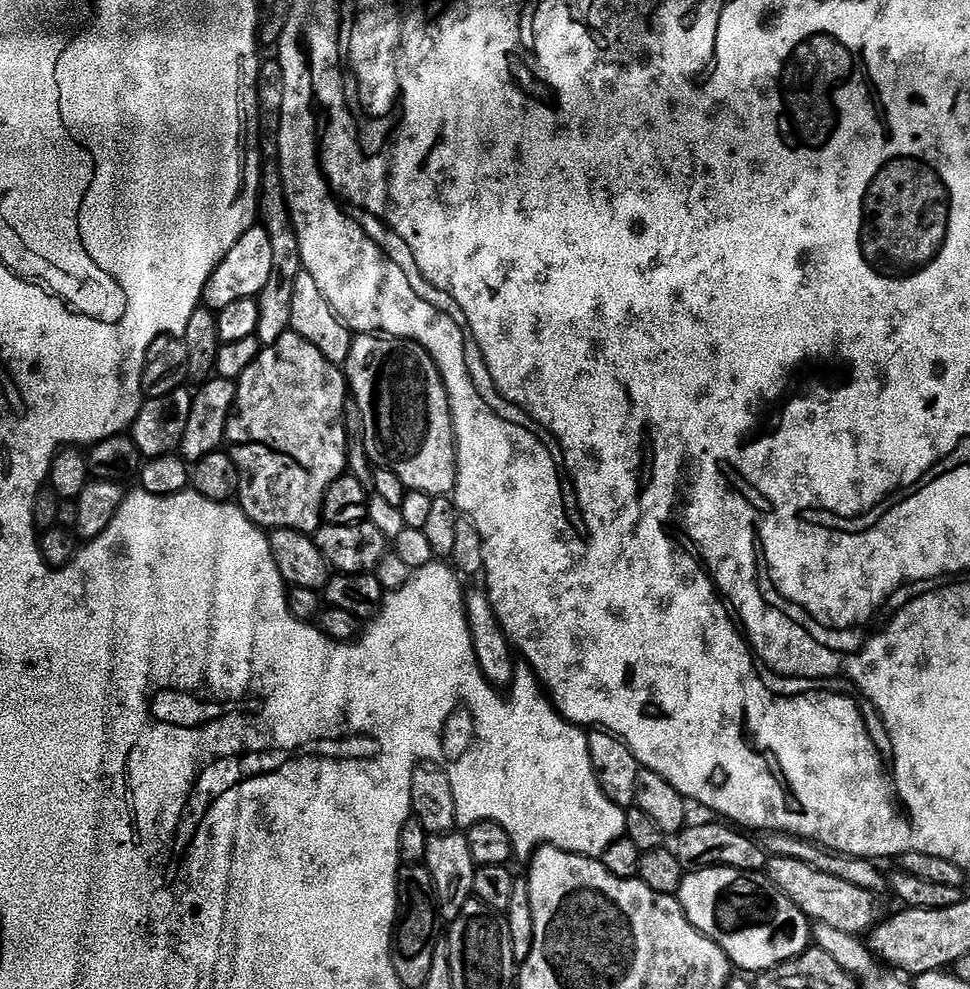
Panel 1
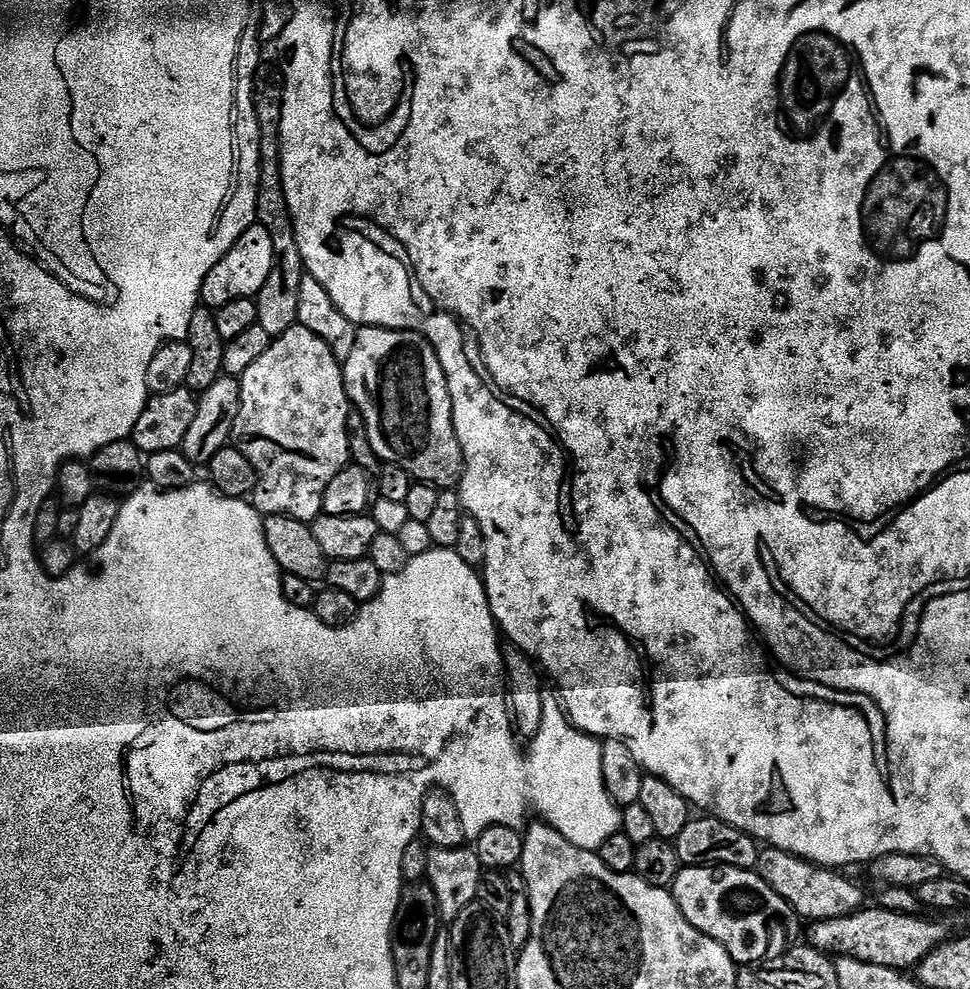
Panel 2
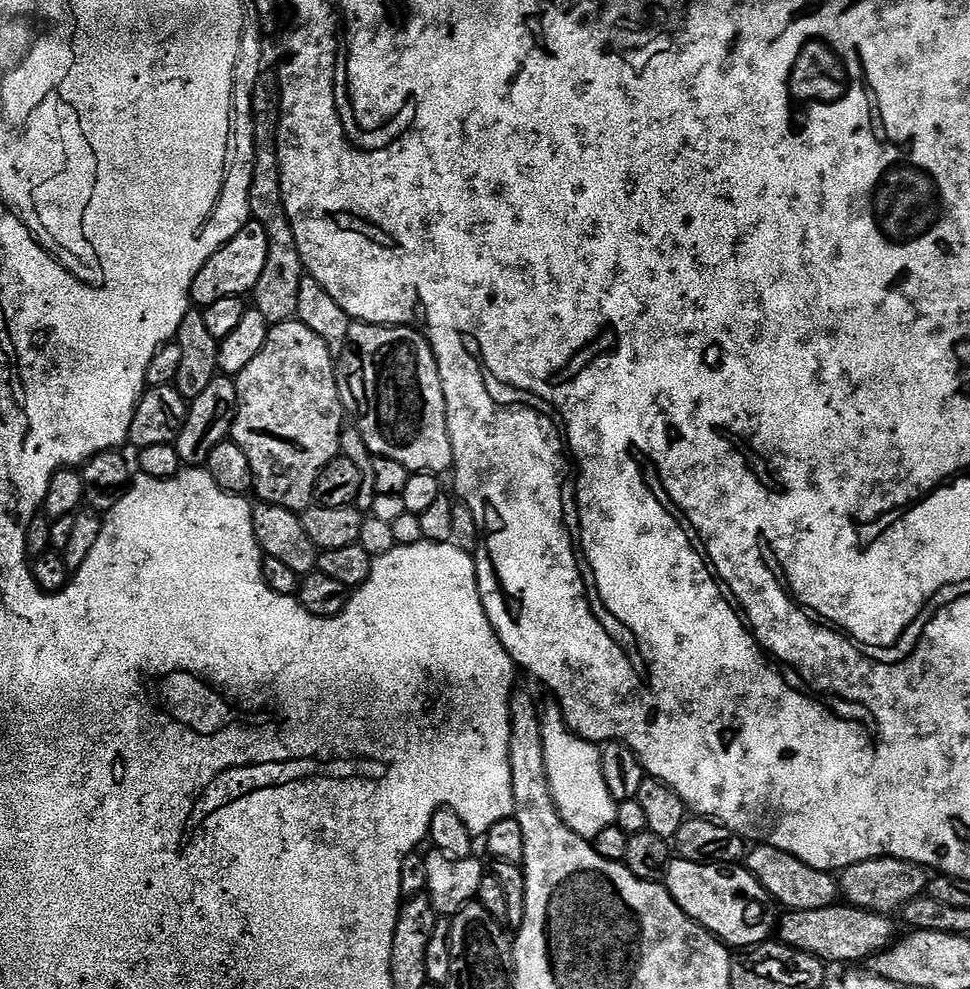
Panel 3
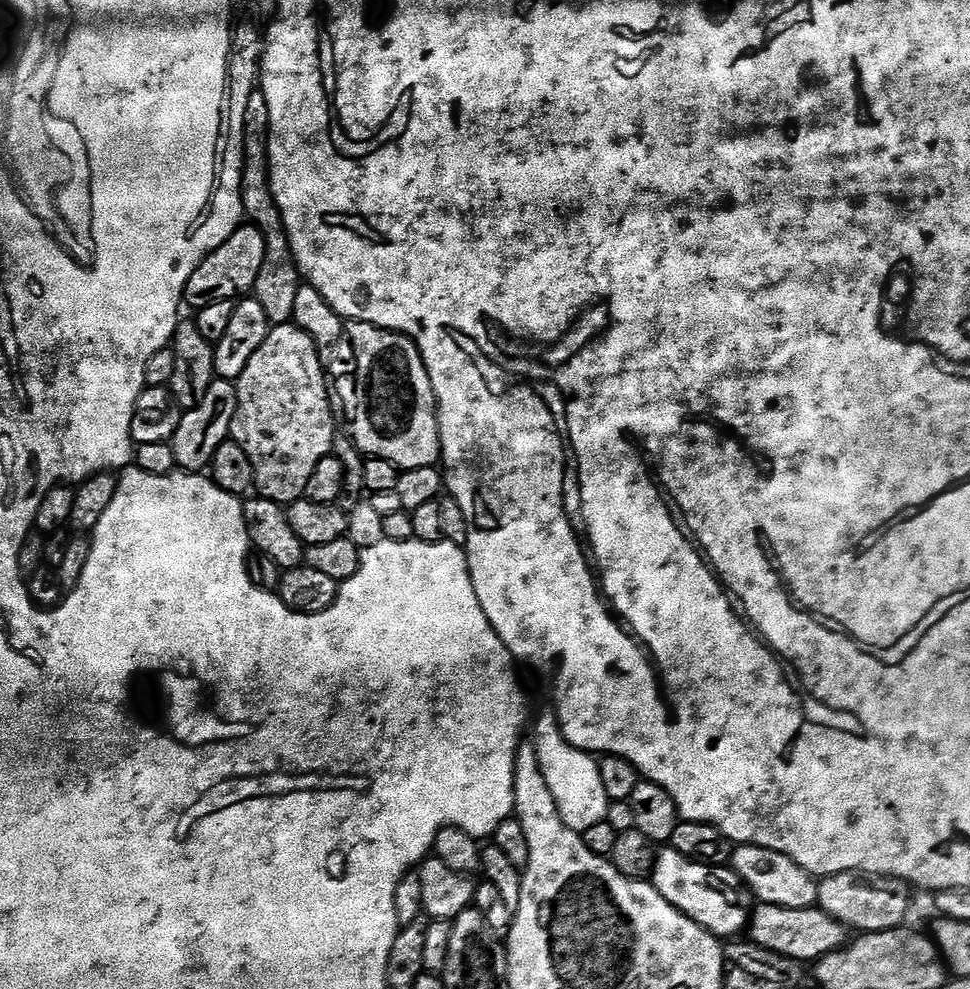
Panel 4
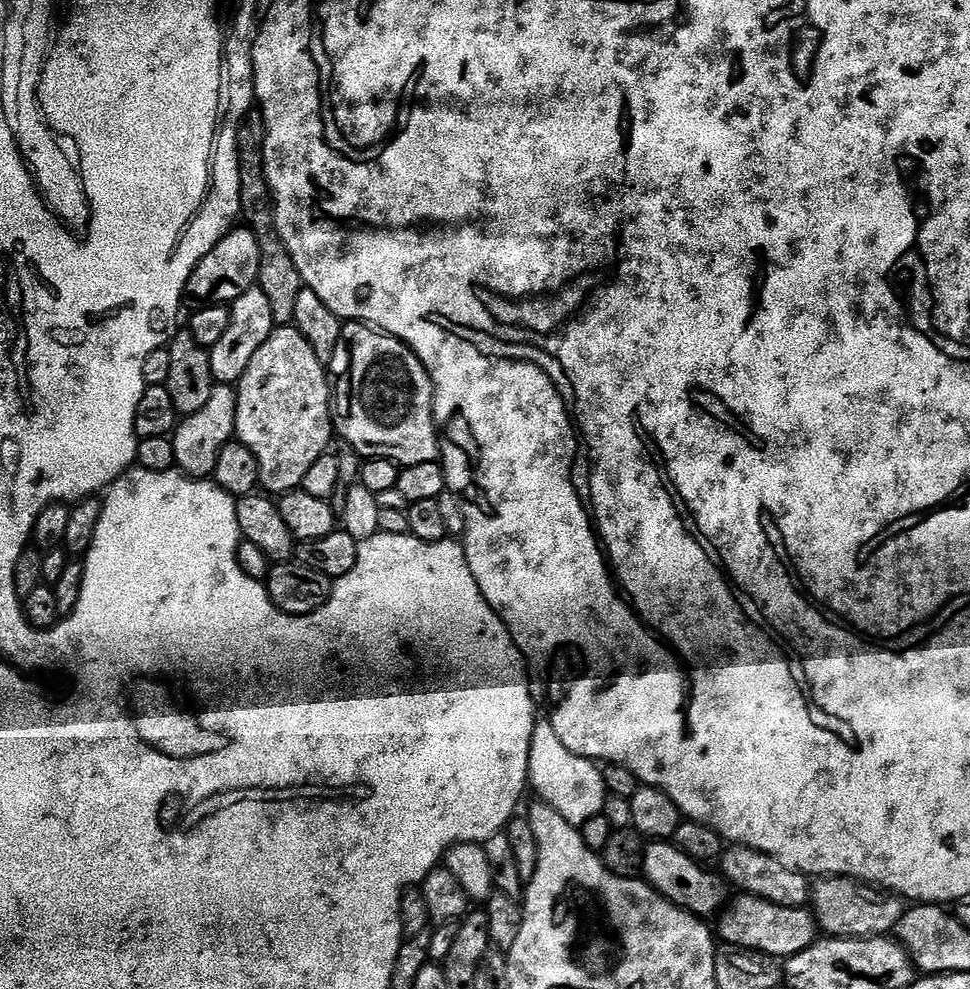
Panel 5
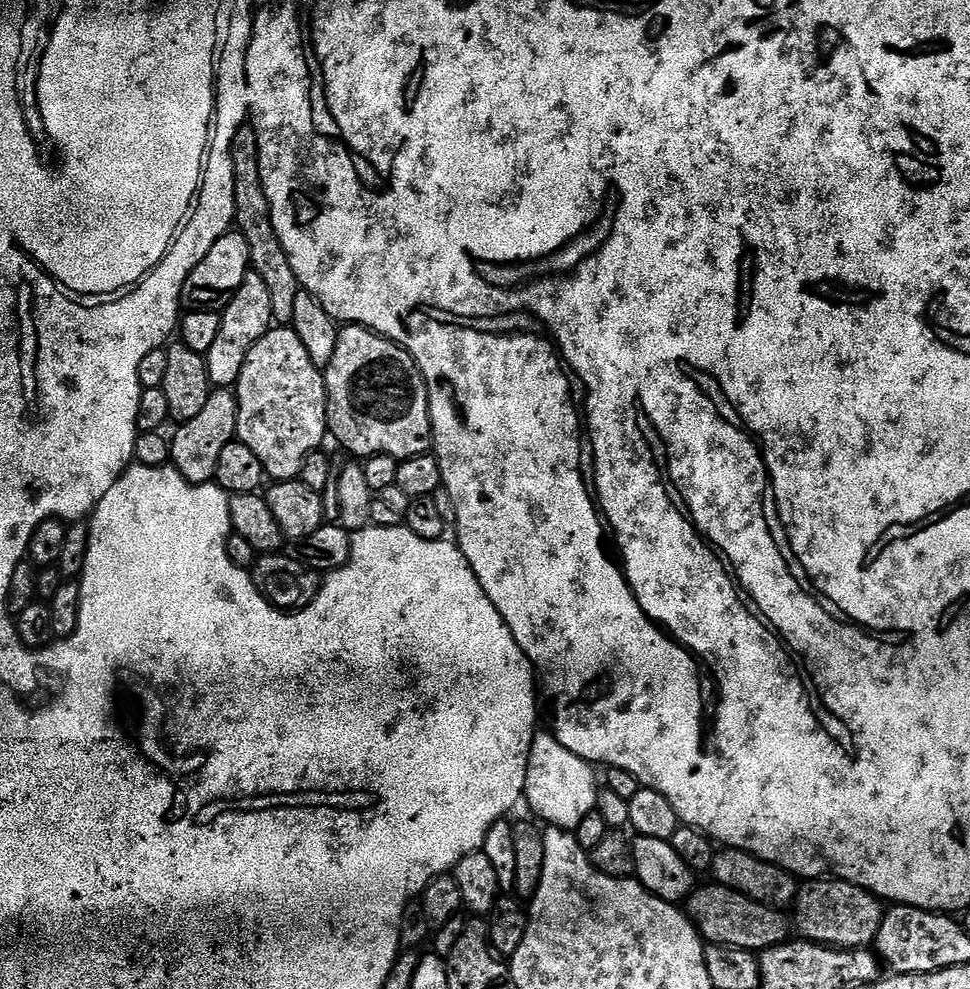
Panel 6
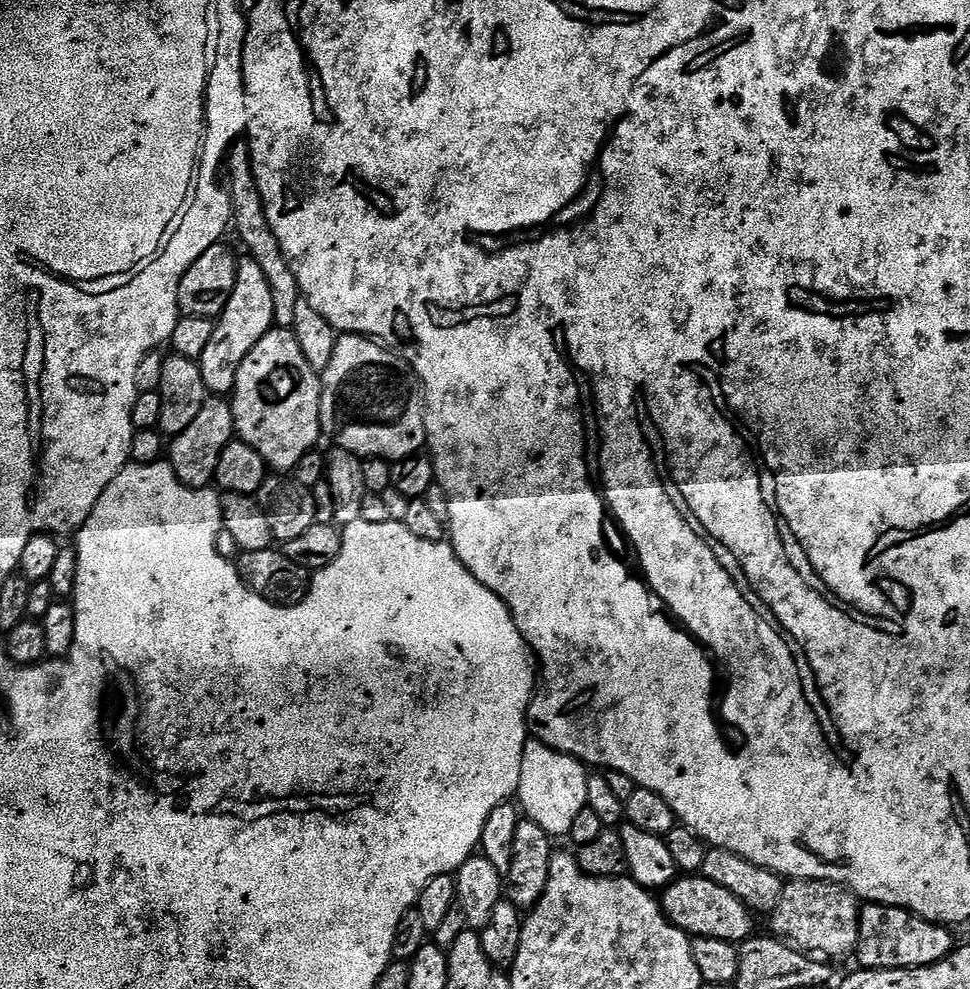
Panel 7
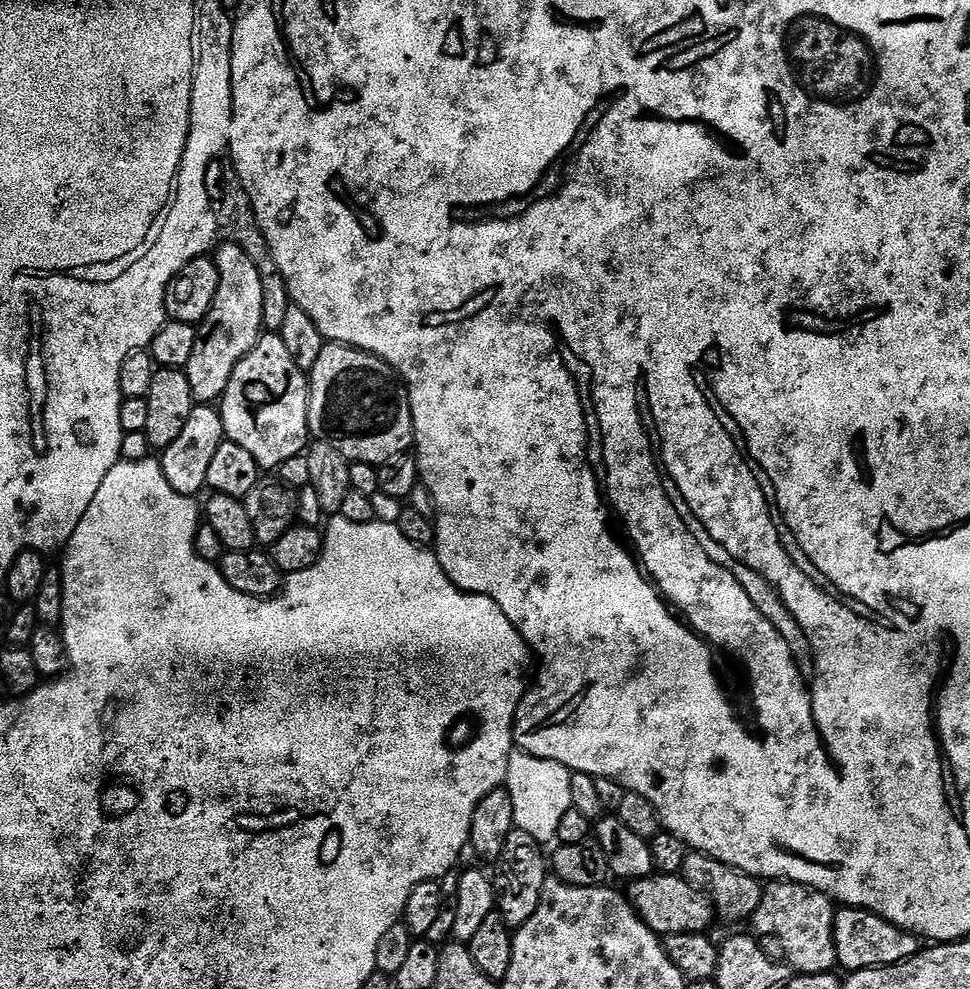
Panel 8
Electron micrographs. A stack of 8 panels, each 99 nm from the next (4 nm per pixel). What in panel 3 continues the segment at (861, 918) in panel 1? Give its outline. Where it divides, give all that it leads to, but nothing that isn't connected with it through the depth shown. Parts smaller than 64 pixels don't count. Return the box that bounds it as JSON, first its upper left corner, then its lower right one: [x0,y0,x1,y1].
[746,844,838,912]

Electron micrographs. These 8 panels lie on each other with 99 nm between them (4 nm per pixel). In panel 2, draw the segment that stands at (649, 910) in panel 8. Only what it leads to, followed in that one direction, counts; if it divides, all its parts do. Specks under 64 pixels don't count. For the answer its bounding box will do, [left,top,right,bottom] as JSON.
[807,906,950,970]

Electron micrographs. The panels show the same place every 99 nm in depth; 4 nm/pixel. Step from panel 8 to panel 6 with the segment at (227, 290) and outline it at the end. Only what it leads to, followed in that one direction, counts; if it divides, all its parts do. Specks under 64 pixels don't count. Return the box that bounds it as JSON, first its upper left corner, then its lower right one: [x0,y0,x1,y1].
[206,270,273,390]

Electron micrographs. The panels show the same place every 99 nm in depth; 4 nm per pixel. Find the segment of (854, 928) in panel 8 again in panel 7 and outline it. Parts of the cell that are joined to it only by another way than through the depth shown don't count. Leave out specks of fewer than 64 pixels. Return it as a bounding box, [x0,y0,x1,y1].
[854,903,952,972]

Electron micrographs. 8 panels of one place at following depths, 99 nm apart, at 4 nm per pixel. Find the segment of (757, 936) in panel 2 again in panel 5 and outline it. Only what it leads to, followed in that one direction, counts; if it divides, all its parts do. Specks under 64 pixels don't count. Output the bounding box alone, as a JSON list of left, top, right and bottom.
[643,842,729,917]

